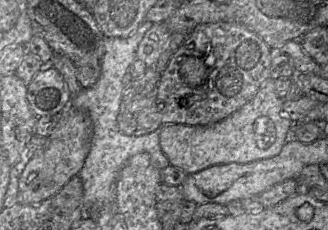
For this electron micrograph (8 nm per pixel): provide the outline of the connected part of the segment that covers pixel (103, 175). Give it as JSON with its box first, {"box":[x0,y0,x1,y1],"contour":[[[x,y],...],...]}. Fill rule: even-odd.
{"box":[70,20,170,214],"contour":[[[144,20],[128,37],[105,37],[105,53],[100,61],[101,74],[98,81],[71,98],[70,107],[85,112],[92,122],[92,139],[89,153],[83,167],[78,173],[83,184],[83,201],[85,214],[90,207],[110,207],[115,204],[116,182],[119,172],[129,158],[137,153],[147,153],[152,164],[159,170],[170,165],[168,158],[160,146],[162,127],[155,131],[132,136],[121,132],[117,122],[122,94],[123,78],[130,65],[137,58],[137,49],[145,33],[153,26],[153,22]]]}

